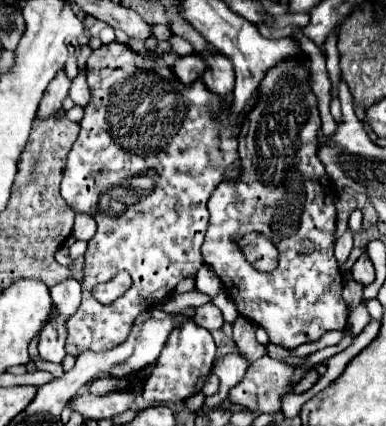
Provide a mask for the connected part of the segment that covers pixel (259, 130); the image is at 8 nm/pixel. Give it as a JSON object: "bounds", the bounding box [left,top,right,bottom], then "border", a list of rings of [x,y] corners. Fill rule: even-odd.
{"bounds":[201,59,349,349],"border":[[[291,59],[291,61],[283,61],[279,65],[275,65],[273,69],[269,69],[269,73],[265,75],[265,79],[261,81],[259,85],[259,101],[257,105],[251,109],[251,113],[245,115],[245,121],[241,125],[241,131],[239,131],[239,155],[241,155],[241,177],[237,181],[223,181],[211,195],[209,199],[209,213],[211,213],[211,223],[209,223],[209,229],[205,233],[205,241],[203,241],[203,247],[201,247],[201,253],[203,253],[203,261],[219,275],[219,279],[223,281],[223,289],[225,293],[231,297],[231,301],[235,301],[237,309],[239,309],[239,315],[243,315],[245,319],[261,325],[267,335],[269,335],[269,343],[273,345],[281,345],[285,349],[295,349],[303,343],[311,343],[311,341],[317,341],[323,333],[327,331],[343,331],[345,325],[347,325],[347,315],[349,315],[349,309],[341,297],[341,291],[343,291],[343,277],[341,277],[341,271],[339,271],[339,265],[337,265],[337,259],[333,255],[333,245],[335,245],[335,227],[337,227],[337,213],[335,213],[335,187],[333,183],[329,181],[325,169],[323,169],[323,163],[319,161],[317,157],[317,133],[321,129],[321,117],[319,117],[319,111],[317,111],[317,99],[307,83],[307,77],[309,77],[309,71],[307,71],[307,63],[301,63],[297,59]],[[251,231],[257,231],[257,233],[263,233],[265,237],[269,237],[273,241],[273,245],[279,249],[279,267],[273,271],[273,273],[259,273],[251,267],[251,263],[247,263],[245,255],[241,253],[239,245],[237,245],[237,239],[241,239],[245,233],[251,233]]]}

